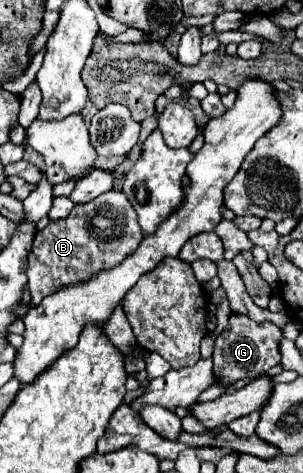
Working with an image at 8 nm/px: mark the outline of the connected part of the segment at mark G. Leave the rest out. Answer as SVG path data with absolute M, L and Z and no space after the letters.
M232 314L228 328L216 338L214 342L214 378L218 386L232 386L234 382L242 378L258 378L266 374L270 368L278 366L280 356L280 340L282 340L282 328L278 328L272 322L256 324L252 318L242 314Z

